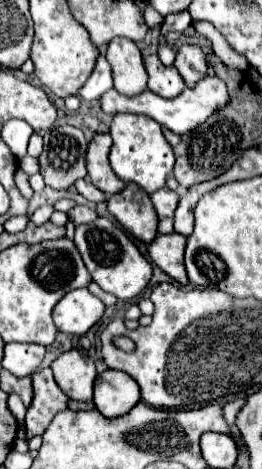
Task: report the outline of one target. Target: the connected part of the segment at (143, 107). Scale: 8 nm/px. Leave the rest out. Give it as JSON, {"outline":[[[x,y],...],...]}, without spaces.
{"outline":[[[207,76],[205,80],[201,80],[201,84],[197,84],[197,88],[189,90],[185,88],[177,98],[161,98],[149,90],[141,92],[139,96],[123,96],[117,94],[115,90],[109,90],[103,98],[101,98],[101,106],[105,114],[119,114],[119,112],[131,112],[131,114],[145,114],[149,118],[153,118],[155,122],[159,122],[163,128],[169,128],[175,134],[183,134],[183,132],[191,132],[193,128],[205,124],[211,116],[215,116],[219,110],[223,110],[229,104],[229,92],[227,86],[221,78],[217,76]]]}

